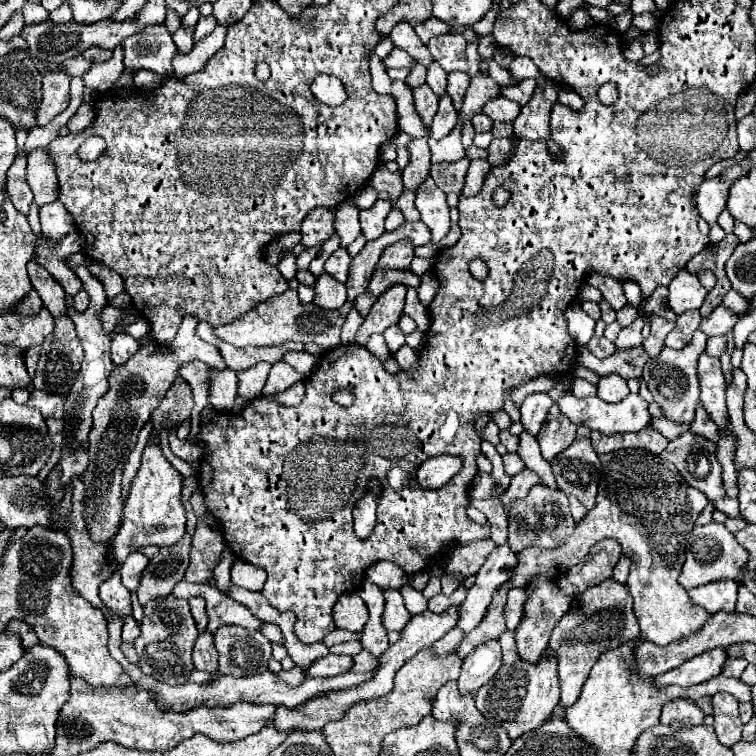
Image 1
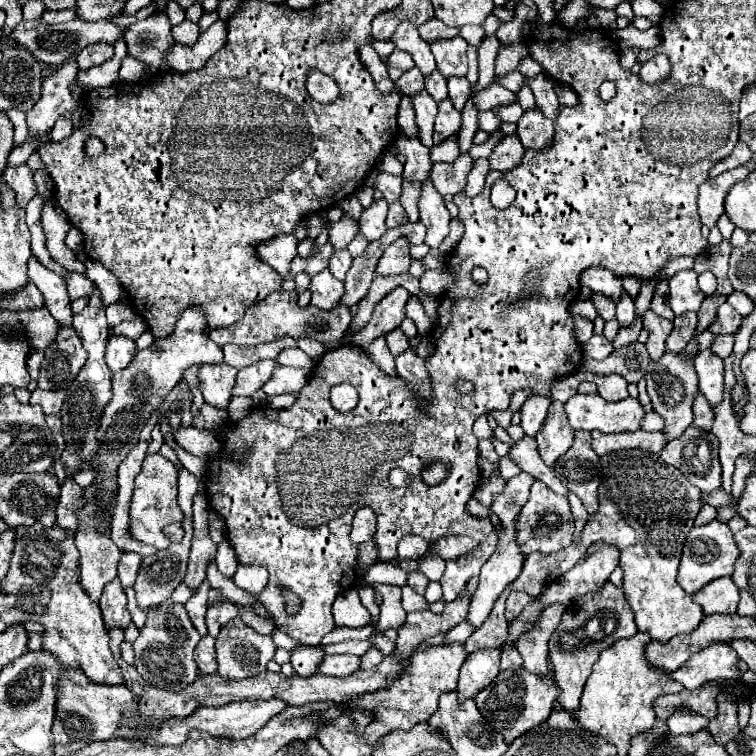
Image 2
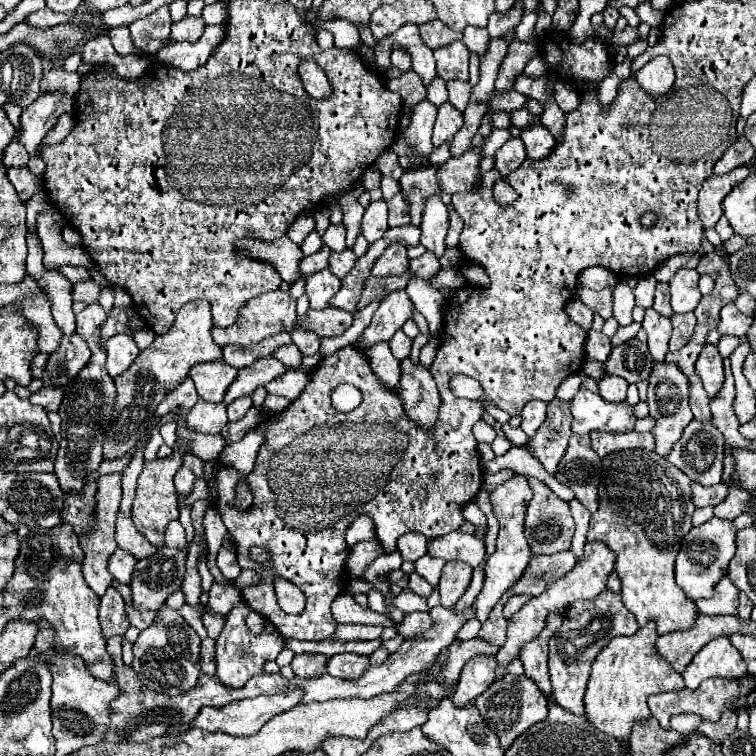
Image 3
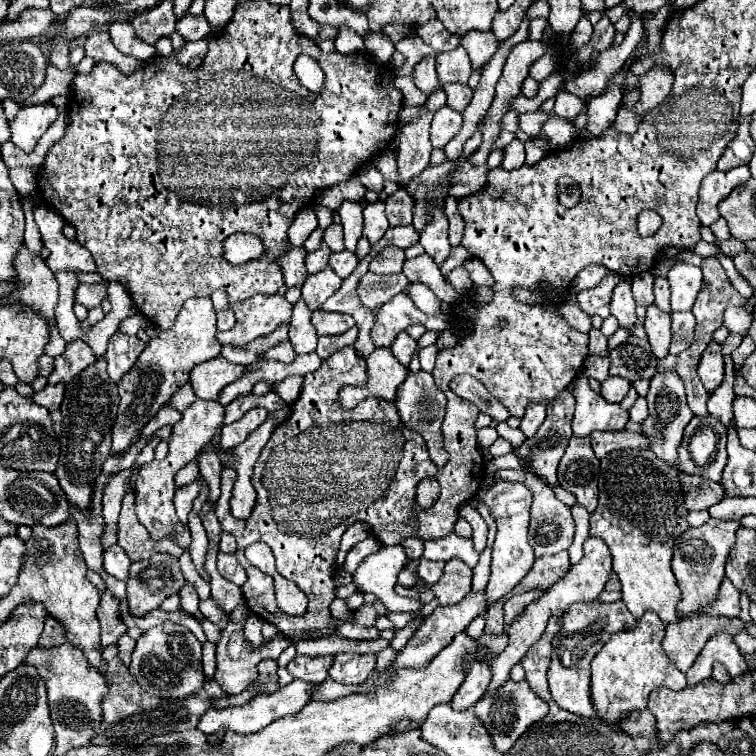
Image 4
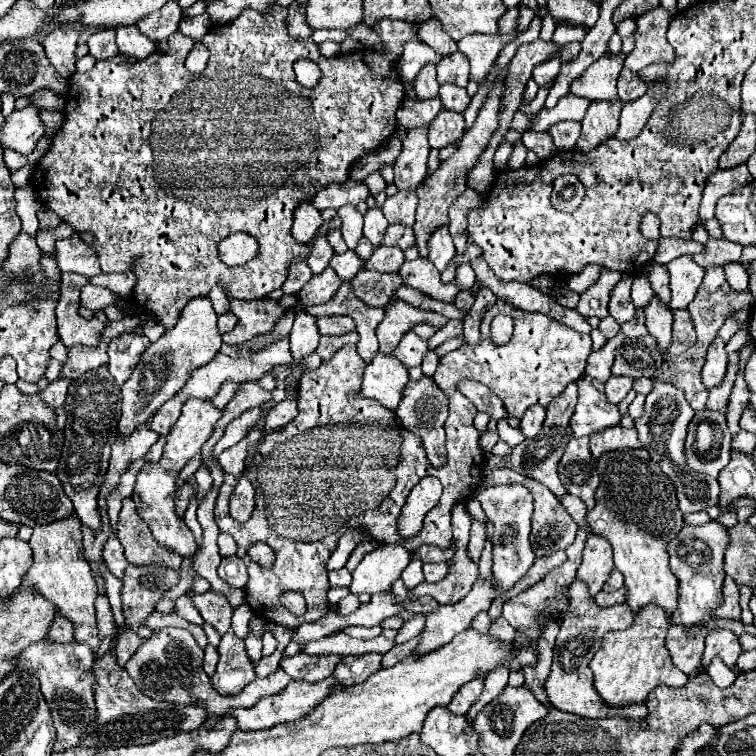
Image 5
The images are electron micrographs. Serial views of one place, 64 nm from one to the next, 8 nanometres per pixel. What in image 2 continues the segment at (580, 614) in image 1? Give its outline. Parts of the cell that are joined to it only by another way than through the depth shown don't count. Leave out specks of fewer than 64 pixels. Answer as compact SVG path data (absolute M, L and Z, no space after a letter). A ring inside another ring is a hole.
M606 582L598 592L580 596L580 600L574 600L568 606L568 610L562 616L562 622L558 624L550 640L550 660L554 666L554 680L562 690L562 694L558 696L562 708L566 708L568 712L576 710L586 678L590 676L592 664L598 660L600 652L612 646L616 640L630 638L636 632L638 628L634 622L634 612L630 610L624 590L612 586L610 582Z

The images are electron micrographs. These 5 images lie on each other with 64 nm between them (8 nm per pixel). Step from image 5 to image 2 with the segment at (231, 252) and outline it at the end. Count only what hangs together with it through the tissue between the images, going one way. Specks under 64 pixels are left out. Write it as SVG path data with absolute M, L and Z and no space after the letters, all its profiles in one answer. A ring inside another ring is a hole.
M280 234L258 246L258 256L268 263L284 279L289 278L289 268L292 258L296 256L298 238L294 234Z

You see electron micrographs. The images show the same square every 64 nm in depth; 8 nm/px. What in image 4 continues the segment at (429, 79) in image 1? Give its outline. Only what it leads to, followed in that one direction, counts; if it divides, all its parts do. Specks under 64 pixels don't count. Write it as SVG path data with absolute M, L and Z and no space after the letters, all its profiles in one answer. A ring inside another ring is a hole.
M438 86L436 88L436 92L432 92L430 96L428 96L428 100L426 100L426 108L428 110L432 110L432 112L436 112L438 108L442 108L446 104L446 96L444 96L444 88L442 86Z

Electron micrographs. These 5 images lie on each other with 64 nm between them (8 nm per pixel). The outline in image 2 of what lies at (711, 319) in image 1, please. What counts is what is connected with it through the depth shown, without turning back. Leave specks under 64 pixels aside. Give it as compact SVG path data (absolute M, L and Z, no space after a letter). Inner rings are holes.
M722 304L716 312L716 320L708 326L708 332L712 334L734 334L742 322L742 316L730 306Z

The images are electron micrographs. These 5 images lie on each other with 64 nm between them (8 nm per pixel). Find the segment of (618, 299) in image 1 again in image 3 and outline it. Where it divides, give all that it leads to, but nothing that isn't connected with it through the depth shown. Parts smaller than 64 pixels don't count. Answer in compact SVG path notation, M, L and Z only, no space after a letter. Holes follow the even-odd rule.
M590 266L578 274L578 286L600 290L600 288L616 288L618 276L614 272L608 272L608 268L602 266Z

